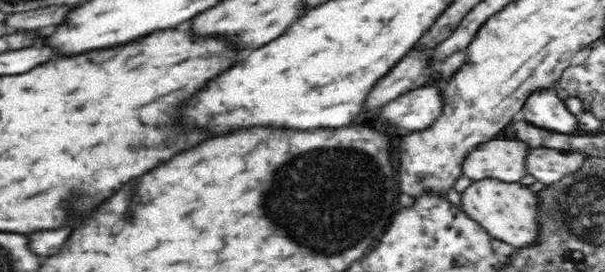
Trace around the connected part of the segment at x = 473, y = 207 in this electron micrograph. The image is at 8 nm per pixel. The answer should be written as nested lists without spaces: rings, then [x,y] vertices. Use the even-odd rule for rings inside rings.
[[[496,179],[475,180],[462,190],[460,208],[464,215],[474,220],[495,240],[510,246],[528,246],[537,236],[537,193],[519,182],[504,182]]]

